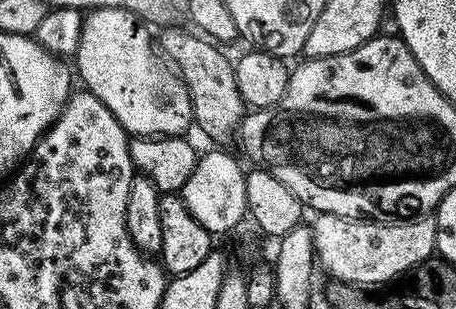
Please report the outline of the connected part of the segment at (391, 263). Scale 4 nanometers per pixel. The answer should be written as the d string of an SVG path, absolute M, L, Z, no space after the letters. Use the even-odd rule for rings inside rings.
M319 213L316 221L310 224L312 229L312 247L316 250L319 267L324 267L329 277L344 283L368 286L384 284L403 272L411 273L417 264L429 259L436 252L436 217L429 214L419 216L415 222L373 222L370 220L348 220L344 216Z

